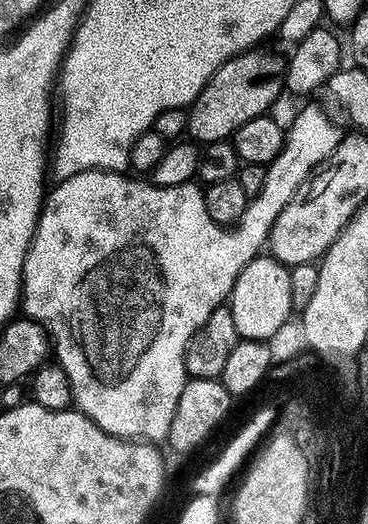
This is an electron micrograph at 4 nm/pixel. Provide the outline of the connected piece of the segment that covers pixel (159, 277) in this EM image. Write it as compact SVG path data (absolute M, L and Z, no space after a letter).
M319 103L317 104L306 105L304 112L298 113L293 118L292 129L287 129L281 152L272 160L271 164L267 165L268 173L262 190L249 199L242 218L231 226L219 224L214 222L214 218L210 218L210 210L206 210L203 191L199 187L196 189L194 186L196 184L192 182L182 186L160 188L157 184L144 178L131 180L124 172L105 172L99 168L92 168L89 172L75 172L70 179L59 181L53 192L51 189L47 193L44 207L40 209L40 221L24 263L22 312L25 317L44 325L51 341L51 347L54 349L55 363L59 364L70 382L75 411L89 416L102 430L106 430L106 434L121 436L124 440L145 442L160 442L167 437L170 422L174 418L174 410L178 406L178 398L186 383L184 355L190 338L200 329L202 322L206 322L206 318L210 318L210 314L214 314L214 310L221 307L231 297L232 287L238 274L254 257L265 251L270 230L278 218L278 214L282 214L286 202L290 202L290 198L294 198L294 194L303 186L304 181L328 159L328 155L340 144L342 131L340 132L339 126L334 121L328 120L327 114L329 115L329 113Z

